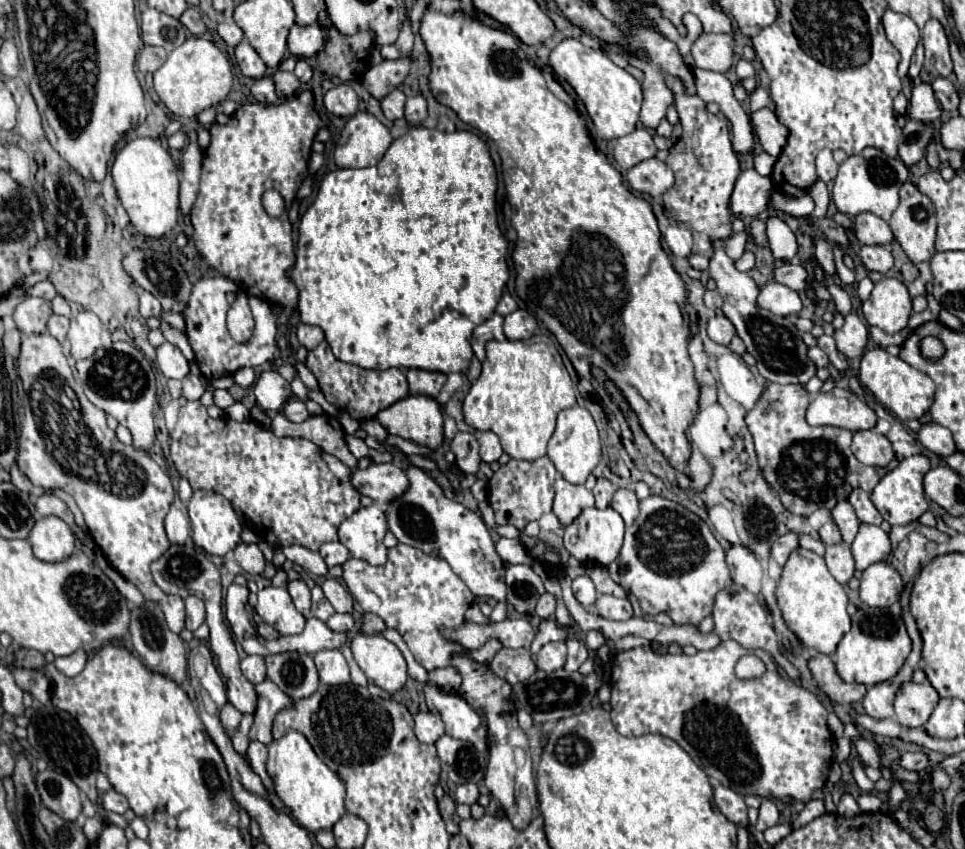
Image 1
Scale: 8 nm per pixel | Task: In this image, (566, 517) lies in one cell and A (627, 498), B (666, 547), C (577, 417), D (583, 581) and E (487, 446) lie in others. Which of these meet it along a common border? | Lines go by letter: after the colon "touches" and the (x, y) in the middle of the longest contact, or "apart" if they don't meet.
A: apart
B: apart
C: touches (568, 480)
D: apart
E: apart

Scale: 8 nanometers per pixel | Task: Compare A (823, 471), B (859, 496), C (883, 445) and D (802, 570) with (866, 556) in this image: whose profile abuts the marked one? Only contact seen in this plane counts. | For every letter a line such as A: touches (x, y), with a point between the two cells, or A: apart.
A: apart
B: touches (870, 524)
C: apart
D: apart

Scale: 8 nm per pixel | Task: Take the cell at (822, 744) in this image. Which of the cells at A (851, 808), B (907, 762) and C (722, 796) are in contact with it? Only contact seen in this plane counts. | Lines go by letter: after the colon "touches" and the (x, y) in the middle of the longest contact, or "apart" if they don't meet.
A: apart
B: apart
C: touches (729, 788)

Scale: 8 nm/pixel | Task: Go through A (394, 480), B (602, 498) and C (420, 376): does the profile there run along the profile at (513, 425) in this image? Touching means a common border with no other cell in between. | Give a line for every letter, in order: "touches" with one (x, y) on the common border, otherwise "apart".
A: apart
B: apart
C: apart

